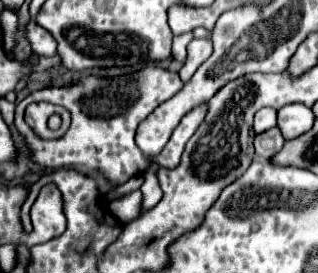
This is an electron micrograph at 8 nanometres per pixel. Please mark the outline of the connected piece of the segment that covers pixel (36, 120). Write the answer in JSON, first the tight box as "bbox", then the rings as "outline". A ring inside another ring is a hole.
{"bbox":[24,102,70,140],"outline":[[[36,102],[36,104],[30,104],[26,108],[24,120],[38,136],[42,136],[44,140],[52,140],[52,138],[60,138],[68,130],[70,112],[66,108],[62,108],[62,106],[54,106],[54,104],[48,104],[48,102]],[[52,114],[62,116],[62,126],[60,126],[60,130],[54,130],[54,132],[48,130],[48,124],[46,124]]]}

